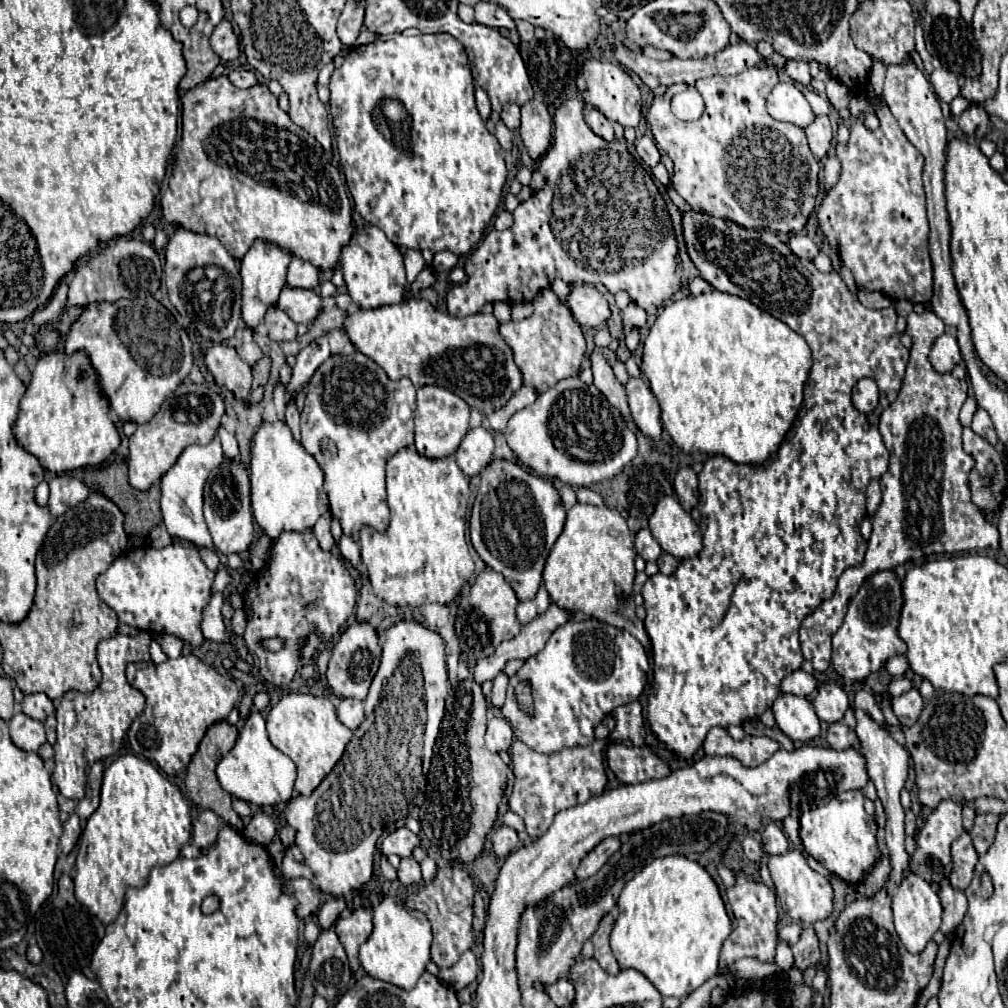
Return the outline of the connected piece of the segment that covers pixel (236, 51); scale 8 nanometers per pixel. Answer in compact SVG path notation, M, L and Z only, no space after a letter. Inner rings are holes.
M228 19L220 21L210 37L212 49L218 53L222 61L234 61L240 55L240 43Z

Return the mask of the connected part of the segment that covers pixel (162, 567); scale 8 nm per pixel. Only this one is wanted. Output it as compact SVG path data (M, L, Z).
M172 543L162 549L136 547L120 555L96 579L98 597L116 611L120 623L152 633L170 633L190 645L204 641L200 633L200 615L210 601L214 571L206 567L194 547Z

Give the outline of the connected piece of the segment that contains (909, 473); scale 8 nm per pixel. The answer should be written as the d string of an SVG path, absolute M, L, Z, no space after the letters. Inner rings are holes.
M932 311L922 313L910 313L908 315L908 329L906 333L912 337L914 345L910 349L910 361L906 367L906 375L902 381L902 389L894 403L890 403L888 409L880 415L880 435L890 451L890 465L888 471L880 477L882 487L882 505L874 515L874 531L868 541L868 551L864 557L864 563L858 569L846 569L840 579L836 593L826 599L812 615L808 615L802 621L800 627L800 645L802 653L808 661L812 661L816 671L826 671L830 665L830 653L832 653L832 635L842 625L842 619L846 615L846 607L850 599L860 591L864 581L872 577L878 571L890 571L896 565L902 565L906 561L920 561L928 555L936 553L958 553L958 551L984 551L984 549L998 549L998 529L988 523L978 507L972 503L972 491L970 491L970 471L974 469L974 457L962 449L962 425L958 421L960 407L966 399L968 383L966 379L954 379L952 375L938 373L930 361L928 353L932 349L932 343L936 337L944 333L944 323L940 317L936 317Z

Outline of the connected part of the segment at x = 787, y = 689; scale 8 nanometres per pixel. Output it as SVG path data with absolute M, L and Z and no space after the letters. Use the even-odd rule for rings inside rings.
M802 669L786 675L784 681L782 681L782 693L808 695L808 693L812 693L814 689L816 689L816 679L814 679L810 673L802 671Z

